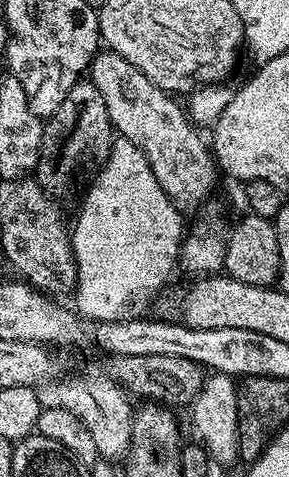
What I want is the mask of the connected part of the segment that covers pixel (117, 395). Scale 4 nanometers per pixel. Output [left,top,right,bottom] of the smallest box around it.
[38,374,136,461]

